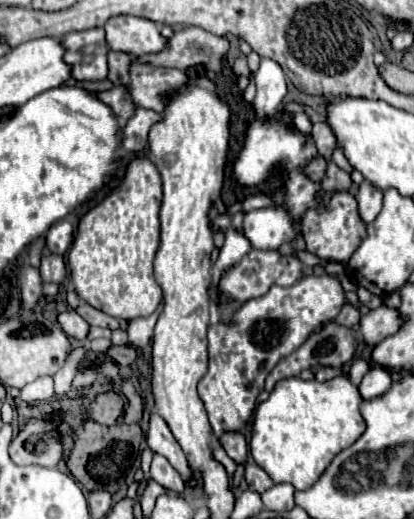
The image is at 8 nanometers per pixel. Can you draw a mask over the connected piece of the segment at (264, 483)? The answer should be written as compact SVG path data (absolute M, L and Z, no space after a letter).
M249 457L247 465L245 465L245 481L249 483L249 489L257 491L257 493L265 493L267 489L273 487L271 477Z

